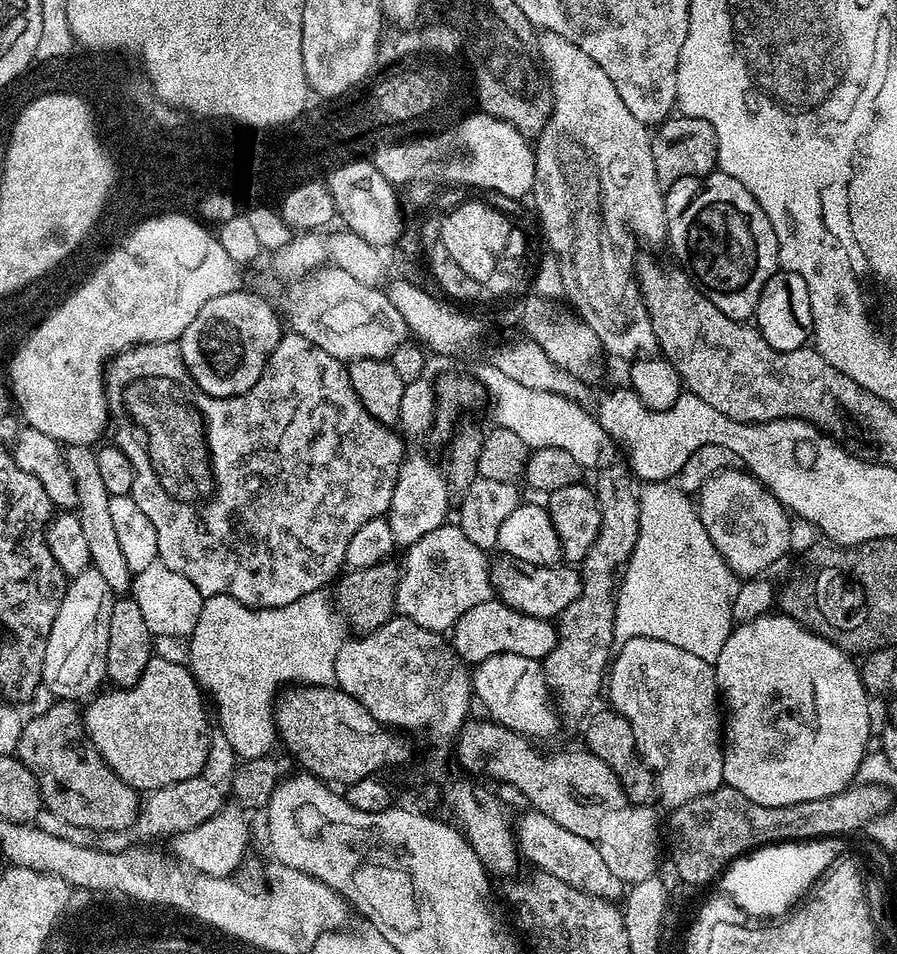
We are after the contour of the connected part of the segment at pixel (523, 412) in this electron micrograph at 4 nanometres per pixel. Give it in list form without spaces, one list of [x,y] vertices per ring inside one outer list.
[[[480,364],[474,369],[474,375],[490,397],[490,404],[492,400],[492,408],[496,411],[495,423],[506,430],[514,430],[514,434],[518,434],[518,438],[522,438],[522,442],[528,445],[529,449],[554,446],[558,450],[566,450],[566,454],[571,454],[574,462],[578,462],[581,469],[584,470],[592,467],[595,469],[601,463],[601,461],[599,462],[600,447],[606,444],[606,437],[602,426],[596,421],[595,415],[589,409],[587,412],[583,408],[585,406],[583,403],[568,400],[564,396],[552,394],[546,390],[530,390],[526,386],[514,382],[514,378],[506,378],[506,374],[502,374],[502,370],[498,370],[495,366],[488,365],[487,368],[486,365]]]

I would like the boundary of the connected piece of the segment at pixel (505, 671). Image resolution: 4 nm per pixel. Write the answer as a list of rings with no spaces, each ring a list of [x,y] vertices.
[[[500,653],[475,665],[471,677],[475,699],[484,703],[488,711],[485,713],[496,723],[529,738],[552,736],[562,723],[557,709],[550,703],[550,691],[541,661],[519,654]]]

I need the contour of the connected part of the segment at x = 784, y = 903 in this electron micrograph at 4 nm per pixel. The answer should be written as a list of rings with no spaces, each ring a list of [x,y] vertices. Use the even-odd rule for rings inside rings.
[[[824,837],[755,849],[733,860],[722,872],[721,891],[749,916],[763,920],[783,916],[807,895],[821,874],[845,853],[843,842],[839,837]]]

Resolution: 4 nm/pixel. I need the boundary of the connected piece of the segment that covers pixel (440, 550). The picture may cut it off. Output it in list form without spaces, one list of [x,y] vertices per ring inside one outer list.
[[[446,522],[438,530],[430,530],[430,534],[422,534],[418,542],[407,545],[404,564],[399,565],[400,577],[396,587],[396,612],[399,615],[418,622],[431,632],[447,633],[462,618],[466,610],[473,609],[480,602],[493,599],[494,579],[490,571],[489,553],[485,549],[474,546],[466,534],[462,534],[459,523]]]

